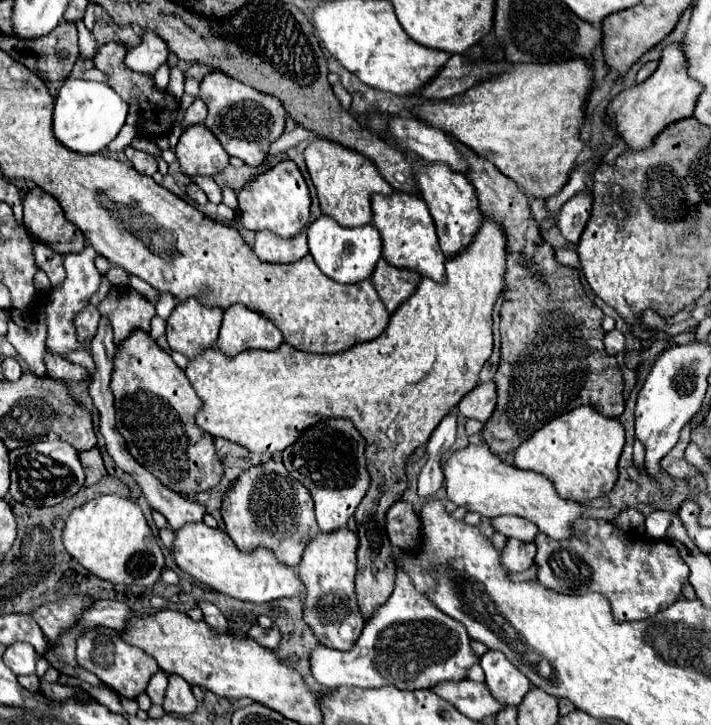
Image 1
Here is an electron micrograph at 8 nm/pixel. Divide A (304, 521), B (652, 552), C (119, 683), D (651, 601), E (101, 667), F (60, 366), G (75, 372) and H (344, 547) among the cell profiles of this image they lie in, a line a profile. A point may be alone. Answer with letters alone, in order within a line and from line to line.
A
B D
C E
F G
H

